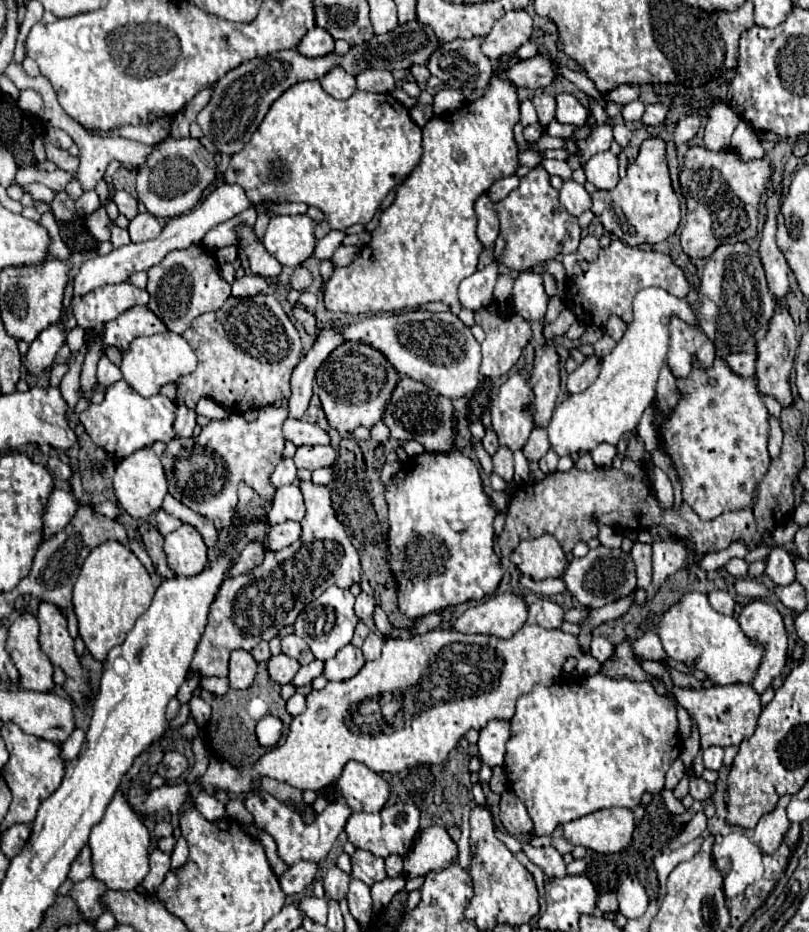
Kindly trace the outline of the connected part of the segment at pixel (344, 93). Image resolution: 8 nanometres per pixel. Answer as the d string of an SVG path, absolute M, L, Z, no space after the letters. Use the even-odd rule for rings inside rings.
M333 67L323 79L321 79L323 89L335 97L335 99L347 99L353 95L353 91L357 89L355 85L355 77L347 75L347 71L343 71L343 67Z

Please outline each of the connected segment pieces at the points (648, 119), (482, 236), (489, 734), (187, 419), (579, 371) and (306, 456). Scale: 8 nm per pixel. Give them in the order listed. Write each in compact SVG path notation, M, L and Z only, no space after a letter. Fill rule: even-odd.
M655 103L655 105L647 105L645 113L643 113L643 125L659 125L663 123L667 115L667 105L665 103Z
M483 193L475 201L475 217L477 217L477 239L485 249L495 247L495 239L499 235L499 219L493 211L493 201Z
M493 719L491 723L487 723L481 731L479 731L479 755L481 761L489 767L495 765L503 765L505 759L505 743L509 739L509 721L505 719Z
M177 405L173 427L179 437L191 437L193 429L195 429L195 411L187 409L185 405Z
M591 355L583 365L579 365L567 379L567 391L569 393L579 393L585 391L599 375L599 359Z
M303 445L303 447L297 447L293 461L295 461L297 467L305 467L309 471L315 471L315 469L333 465L335 455L337 455L337 451L333 447Z

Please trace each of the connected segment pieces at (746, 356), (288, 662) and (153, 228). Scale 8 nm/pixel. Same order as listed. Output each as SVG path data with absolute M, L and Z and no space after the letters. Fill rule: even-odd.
M731 353L727 357L723 357L723 361L727 363L727 367L731 367L731 371L735 371L735 375L739 377L755 377L755 353Z
M283 653L277 655L277 657L271 657L271 659L267 661L267 665L269 665L269 675L271 675L271 679L277 681L279 685L289 683L289 681L295 677L295 673L299 671L299 667L301 667L295 659L291 659L291 657L283 655Z
M139 213L129 223L129 235L131 235L131 241L135 241L135 243L157 239L161 235L161 231L163 231L161 221L151 213Z

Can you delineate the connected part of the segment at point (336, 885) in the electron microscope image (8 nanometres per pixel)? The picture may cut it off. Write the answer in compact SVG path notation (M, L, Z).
M331 867L325 877L323 877L323 889L325 889L325 899L335 899L343 901L347 895L347 885L349 885L349 875L345 875L341 869Z

